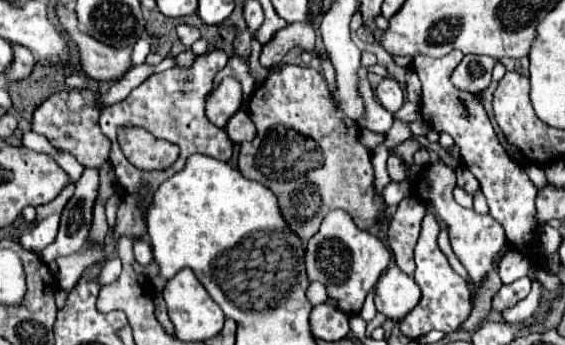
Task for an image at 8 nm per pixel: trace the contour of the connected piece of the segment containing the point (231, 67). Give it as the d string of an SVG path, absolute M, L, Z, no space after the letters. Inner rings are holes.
M231 56L229 62L225 64L225 68L219 72L219 76L215 76L213 88L215 88L225 76L237 78L237 80L241 82L241 86L243 86L245 98L251 96L251 92L253 92L253 88L255 88L255 76L249 72L249 58L247 58L247 56Z

